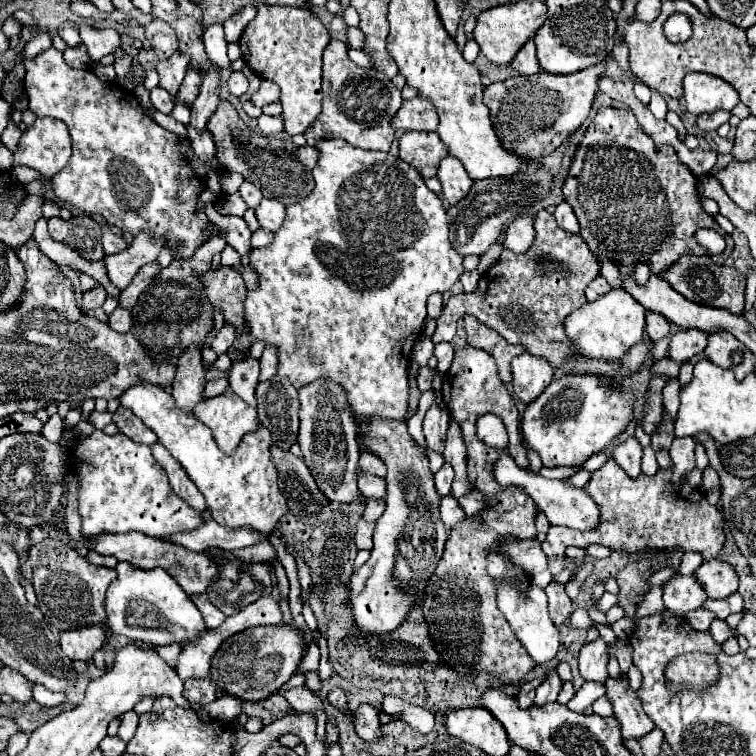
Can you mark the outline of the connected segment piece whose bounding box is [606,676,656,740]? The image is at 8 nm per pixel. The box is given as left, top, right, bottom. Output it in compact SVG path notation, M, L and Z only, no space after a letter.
M608 678L608 700L614 708L614 718L620 724L620 732L624 738L642 738L648 732L652 732L656 726L646 716L642 702L638 700L636 692L628 690L628 678Z

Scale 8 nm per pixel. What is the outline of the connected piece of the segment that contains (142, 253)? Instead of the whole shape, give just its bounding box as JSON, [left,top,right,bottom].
[104,234,164,290]

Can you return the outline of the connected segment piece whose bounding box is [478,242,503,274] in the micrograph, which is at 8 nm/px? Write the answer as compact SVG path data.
M496 242L480 256L480 262L478 264L478 271L480 274L487 272L489 268L498 261L502 250L502 244Z

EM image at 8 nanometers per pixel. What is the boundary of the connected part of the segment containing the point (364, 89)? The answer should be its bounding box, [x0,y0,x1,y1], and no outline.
[304,40,402,152]

